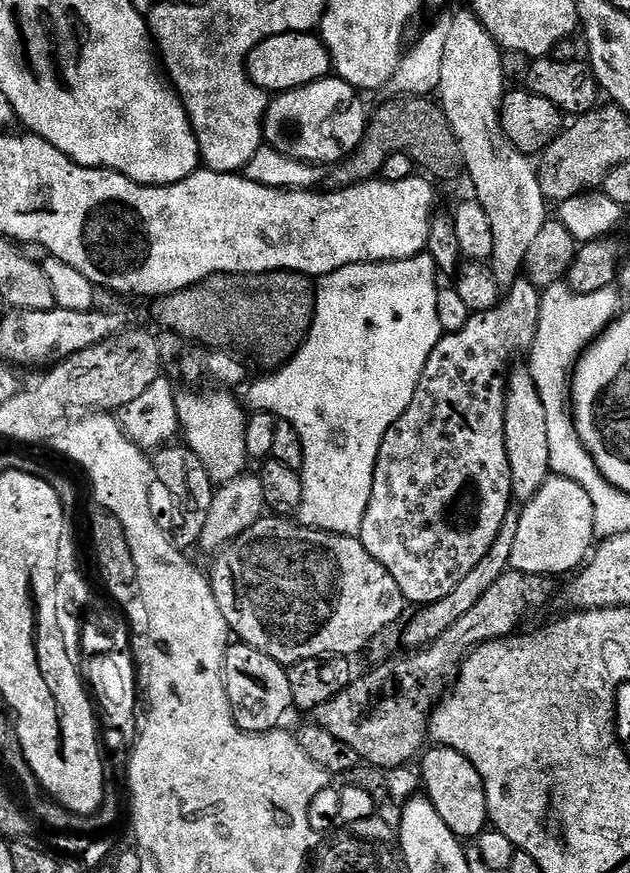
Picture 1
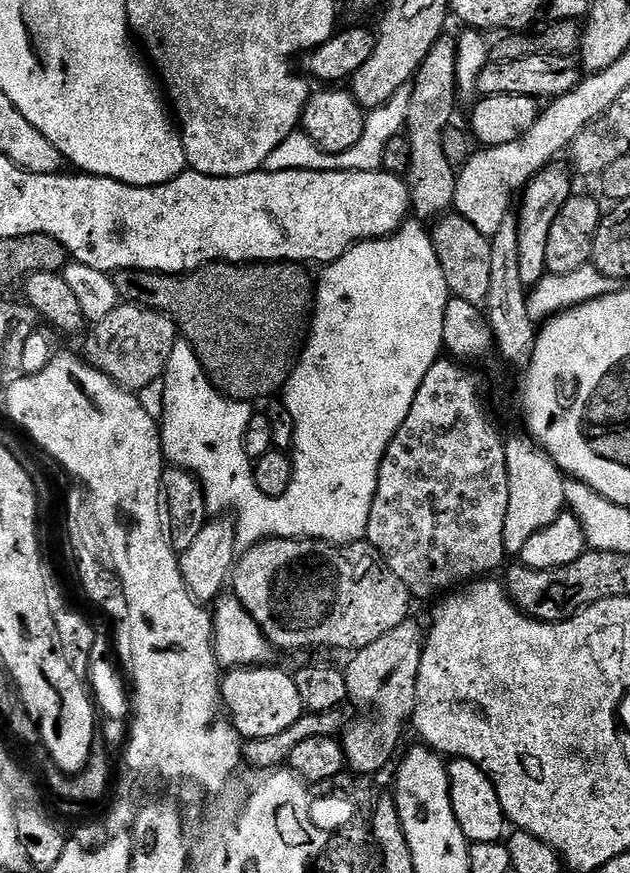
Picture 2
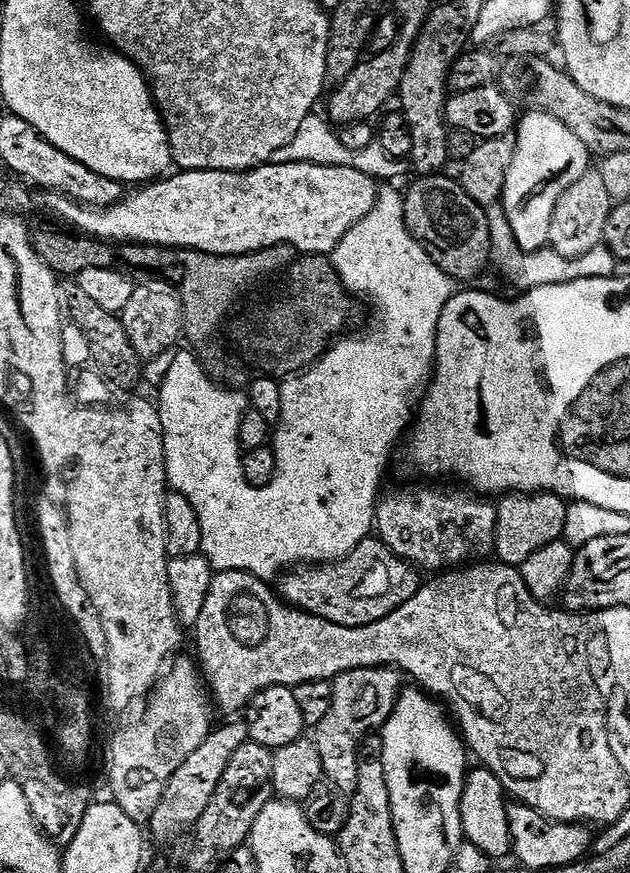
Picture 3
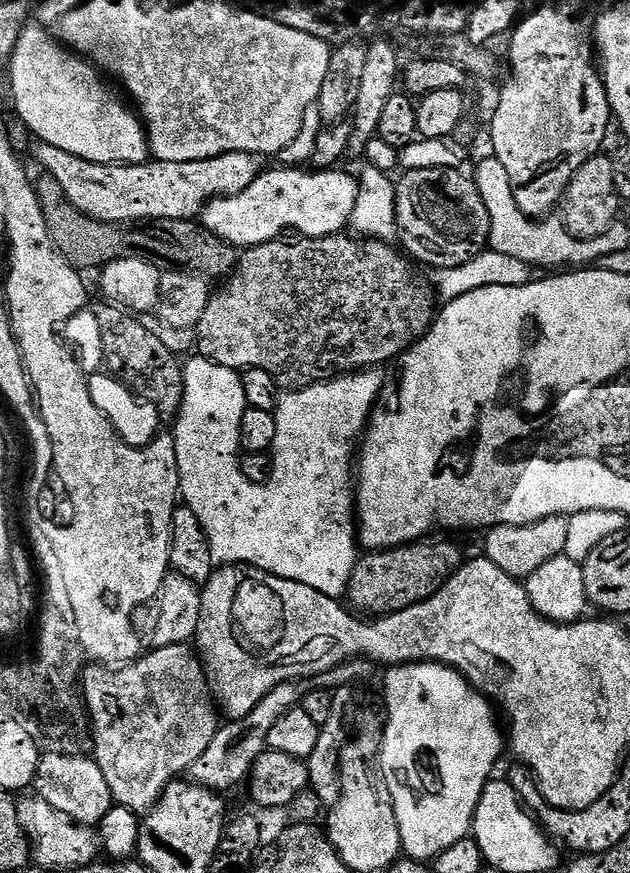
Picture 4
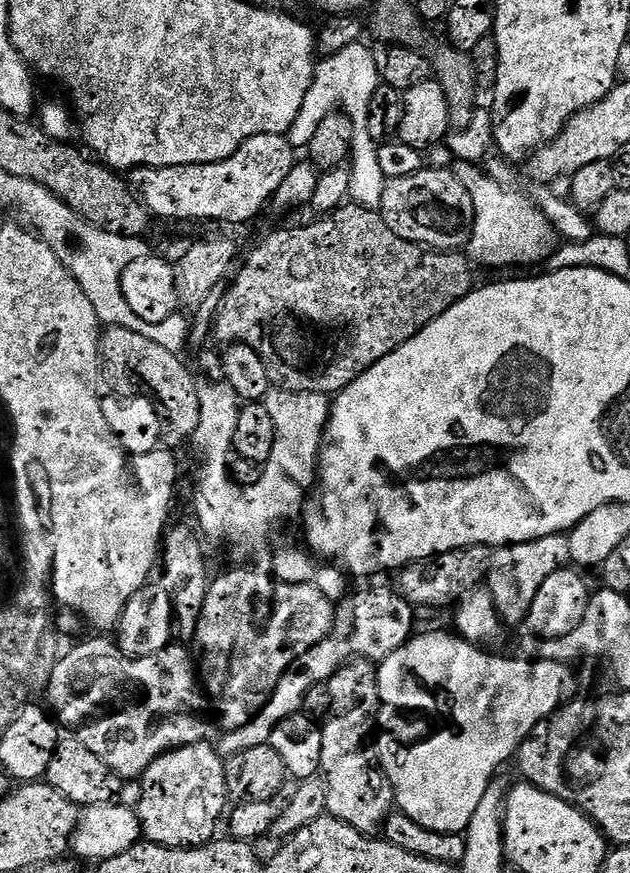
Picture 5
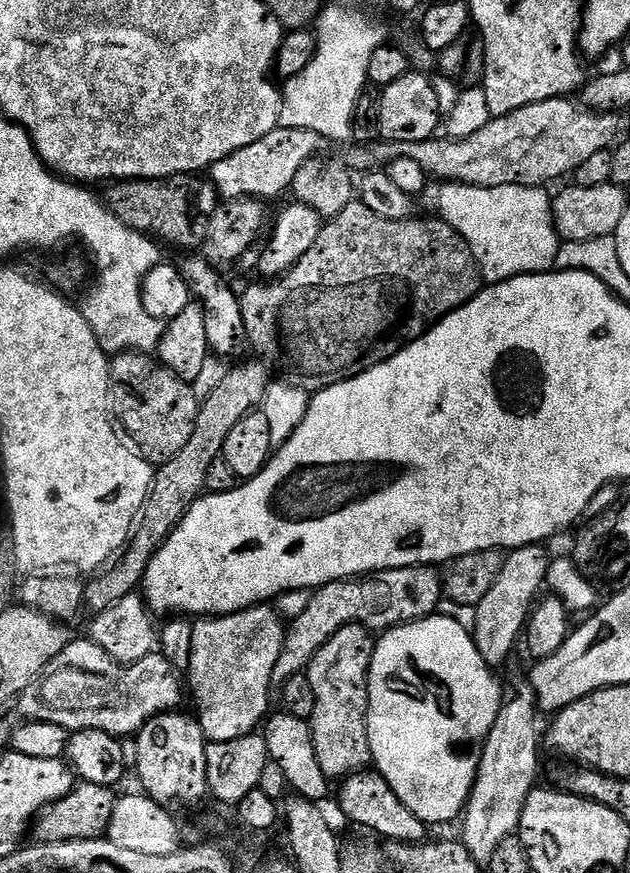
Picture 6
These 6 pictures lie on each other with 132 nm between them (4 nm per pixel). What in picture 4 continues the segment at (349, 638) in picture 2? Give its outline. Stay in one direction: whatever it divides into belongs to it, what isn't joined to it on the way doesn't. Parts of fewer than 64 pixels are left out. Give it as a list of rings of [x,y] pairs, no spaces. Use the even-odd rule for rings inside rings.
[[[413,542],[403,544],[401,548],[385,548],[382,552],[372,552],[361,555],[356,562],[356,568],[346,589],[347,599],[352,599],[360,608],[365,608],[372,614],[387,614],[406,610],[423,600],[429,600],[435,592],[442,587],[460,567],[466,563],[466,555],[456,544],[428,544],[432,542]]]

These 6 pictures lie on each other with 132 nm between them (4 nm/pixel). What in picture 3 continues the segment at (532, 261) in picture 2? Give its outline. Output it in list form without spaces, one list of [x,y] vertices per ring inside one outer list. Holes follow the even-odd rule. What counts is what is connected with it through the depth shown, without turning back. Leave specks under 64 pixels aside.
[[[525,111],[514,129],[513,162],[506,174],[502,207],[518,246],[526,252],[541,251],[549,247],[550,221],[554,219],[554,206],[558,198],[590,171],[588,148],[558,118],[545,112]]]

